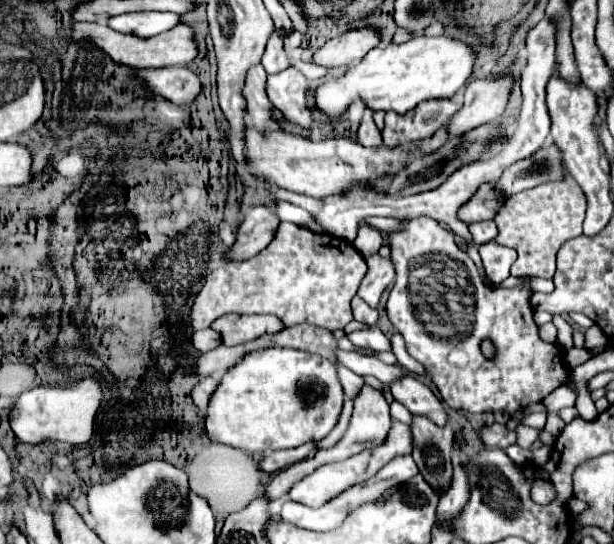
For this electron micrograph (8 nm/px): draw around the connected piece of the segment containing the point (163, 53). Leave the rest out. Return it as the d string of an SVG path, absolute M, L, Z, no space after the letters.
M72 22L74 40L92 40L100 46L114 62L122 62L134 68L168 68L168 66L186 66L194 62L198 56L198 42L194 38L194 30L188 24L180 24L170 32L162 32L150 38L140 38L134 34L122 34L112 30L106 24L92 24L92 22Z

